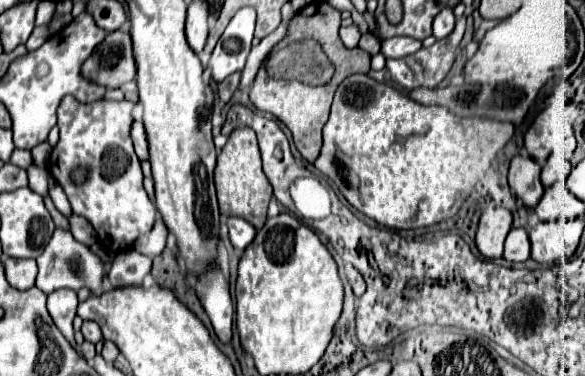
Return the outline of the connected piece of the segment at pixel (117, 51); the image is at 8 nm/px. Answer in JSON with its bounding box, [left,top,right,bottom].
[83,32,137,88]

